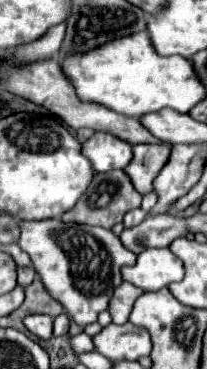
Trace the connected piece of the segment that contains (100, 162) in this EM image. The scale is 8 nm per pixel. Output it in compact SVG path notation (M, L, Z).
M94 133L82 145L82 153L90 157L94 171L124 169L132 161L132 145L110 133Z

